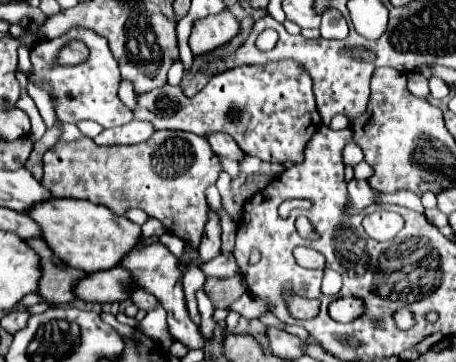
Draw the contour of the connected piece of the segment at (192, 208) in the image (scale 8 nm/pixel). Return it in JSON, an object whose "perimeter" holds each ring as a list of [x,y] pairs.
{"perimeter":[[[159,130],[147,142],[133,146],[97,146],[91,138],[81,138],[75,142],[57,142],[43,156],[41,184],[51,192],[53,198],[91,200],[95,204],[107,206],[115,214],[125,214],[129,208],[141,208],[151,218],[161,220],[161,224],[169,232],[173,232],[187,244],[199,246],[203,228],[209,220],[205,190],[217,182],[221,170],[223,166],[205,138],[191,132]]]}

